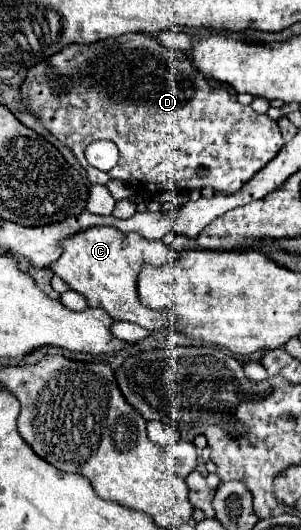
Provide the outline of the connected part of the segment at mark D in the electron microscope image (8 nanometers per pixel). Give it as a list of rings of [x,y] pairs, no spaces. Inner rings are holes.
[[[142,32],[108,38],[88,46],[70,44],[62,52],[30,68],[20,92],[24,106],[76,154],[92,184],[104,186],[110,180],[122,180],[140,192],[156,192],[158,188],[200,190],[208,184],[214,190],[232,194],[284,146],[280,126],[274,120],[254,112],[250,106],[242,106],[226,84],[210,78],[206,80],[184,52],[166,48],[154,36]],[[94,140],[112,140],[118,146],[120,160],[110,172],[102,172],[86,162],[84,150]],[[198,168],[204,168],[206,174],[200,176]]]

